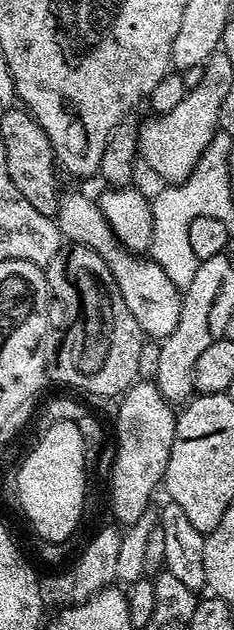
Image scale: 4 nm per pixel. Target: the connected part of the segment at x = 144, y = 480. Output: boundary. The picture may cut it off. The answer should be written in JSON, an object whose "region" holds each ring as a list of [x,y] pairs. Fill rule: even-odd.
{"region":[[[139,380],[121,395],[119,414],[113,423],[118,433],[118,447],[110,470],[110,506],[123,527],[130,527],[140,520],[144,511],[151,509],[150,497],[157,486],[159,489],[163,485],[174,443],[175,421],[175,407],[158,391],[158,384],[153,380]]]}

